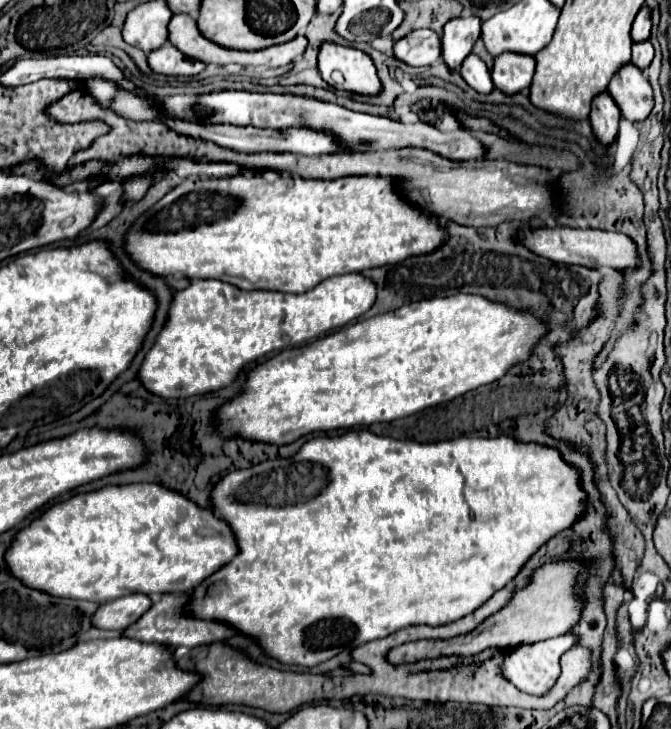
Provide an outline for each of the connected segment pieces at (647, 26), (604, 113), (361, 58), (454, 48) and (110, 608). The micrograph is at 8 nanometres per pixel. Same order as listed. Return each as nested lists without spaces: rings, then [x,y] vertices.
[[[645,4],[635,22],[633,22],[633,30],[631,30],[631,38],[633,42],[641,42],[641,40],[647,40],[649,38],[649,32],[651,32],[651,8]]]
[[[601,92],[599,96],[595,96],[595,100],[591,102],[589,118],[591,118],[591,126],[593,126],[593,132],[599,138],[599,142],[611,144],[617,134],[617,128],[619,128],[621,112],[609,92]]]
[[[323,42],[319,50],[319,72],[321,78],[337,90],[357,94],[381,92],[373,60],[369,58],[369,54],[357,48],[341,46],[335,42]]]
[[[475,16],[451,18],[443,28],[443,60],[449,68],[459,68],[481,34],[481,20]]]
[[[129,594],[119,600],[103,604],[95,616],[93,616],[93,626],[105,628],[105,630],[121,630],[129,628],[151,608],[153,600],[147,594]]]

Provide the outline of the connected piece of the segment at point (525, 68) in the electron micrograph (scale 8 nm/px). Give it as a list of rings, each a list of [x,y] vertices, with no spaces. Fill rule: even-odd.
[[[501,52],[493,62],[491,78],[495,88],[507,94],[515,94],[531,86],[533,72],[535,72],[533,56],[523,56],[519,52]]]

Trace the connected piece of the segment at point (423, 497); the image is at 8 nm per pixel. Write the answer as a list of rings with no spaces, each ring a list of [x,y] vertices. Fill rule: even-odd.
[[[349,430],[341,436],[311,438],[295,456],[267,460],[247,470],[235,470],[215,486],[213,512],[221,514],[233,526],[239,544],[239,556],[193,590],[195,598],[191,602],[191,612],[199,618],[215,618],[229,622],[231,626],[235,624],[237,630],[259,638],[267,654],[279,658],[279,662],[315,666],[343,650],[385,638],[405,626],[441,626],[471,614],[475,608],[483,606],[491,594],[495,594],[499,588],[505,588],[541,546],[545,546],[559,532],[571,528],[589,510],[587,500],[589,496],[581,486],[581,472],[573,464],[565,462],[557,448],[537,442],[521,442],[511,436],[451,438],[421,444],[415,440],[377,436],[371,430]]]

